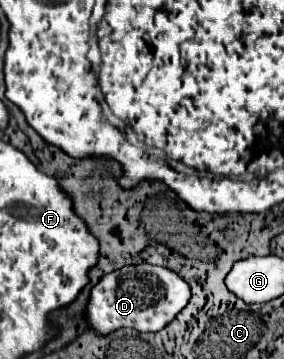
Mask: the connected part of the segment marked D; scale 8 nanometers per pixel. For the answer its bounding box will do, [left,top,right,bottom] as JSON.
[84,264,190,336]

